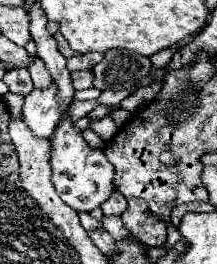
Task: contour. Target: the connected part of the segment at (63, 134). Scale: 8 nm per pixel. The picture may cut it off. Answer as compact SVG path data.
M66 112L52 136L50 166L52 166L52 182L56 186L58 196L76 212L92 212L102 202L106 202L114 192L112 164L106 160L102 150L94 150L88 146L88 142L80 136L80 130L74 126L74 122L66 118Z

